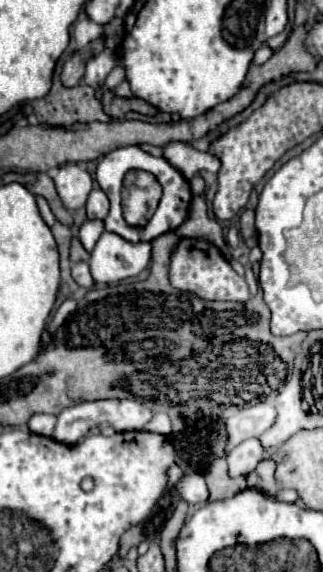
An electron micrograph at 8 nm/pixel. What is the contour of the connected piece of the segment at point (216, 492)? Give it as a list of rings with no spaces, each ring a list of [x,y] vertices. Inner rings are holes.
[[[217,459],[207,467],[205,481],[209,485],[211,499],[227,499],[243,491],[243,477],[231,477],[225,459]]]

